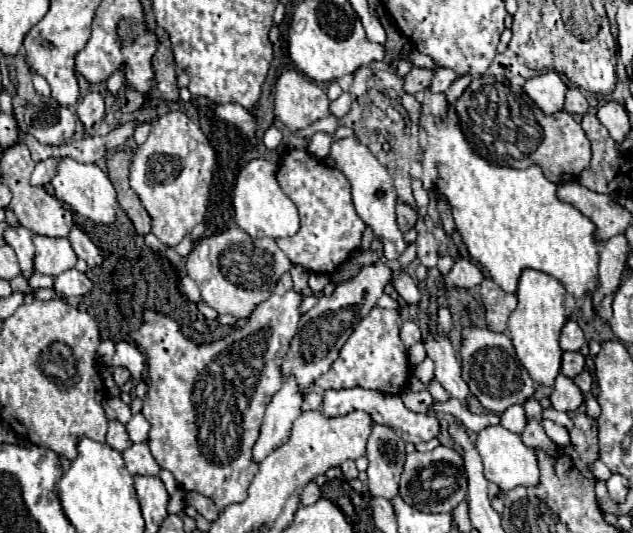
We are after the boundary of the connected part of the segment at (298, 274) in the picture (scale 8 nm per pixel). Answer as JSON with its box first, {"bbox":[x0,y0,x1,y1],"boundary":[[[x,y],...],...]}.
{"bbox":[290,264,310,292],"boundary":[[[294,264],[294,266],[292,266],[292,270],[290,270],[290,274],[292,274],[292,280],[294,280],[294,290],[298,290],[298,292],[306,290],[310,272],[308,272],[304,266],[300,266],[300,264]]]}

